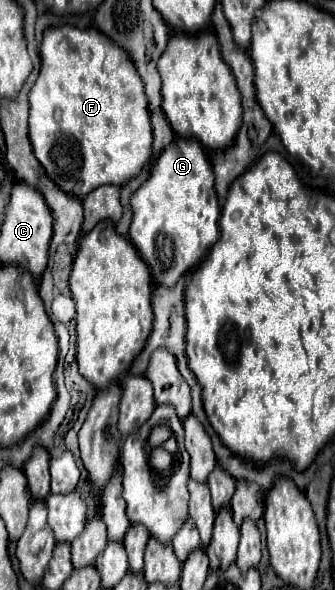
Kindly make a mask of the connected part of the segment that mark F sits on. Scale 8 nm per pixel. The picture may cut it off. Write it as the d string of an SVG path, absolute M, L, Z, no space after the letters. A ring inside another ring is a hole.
M63 26L63 28L47 28L43 34L43 42L41 42L41 72L29 92L29 140L33 146L33 154L35 158L41 162L41 166L45 168L47 176L67 194L83 198L89 192L93 192L95 188L103 186L103 184L115 184L121 186L125 182L129 182L131 178L135 178L141 168L145 166L145 162L149 162L151 158L151 122L149 122L149 110L147 110L147 96L145 96L145 84L141 80L141 76L135 72L135 66L131 64L127 52L123 52L123 48L119 48L119 44L115 44L113 40L107 40L107 36L103 36L103 32L89 28L89 30L79 30L73 26Z

